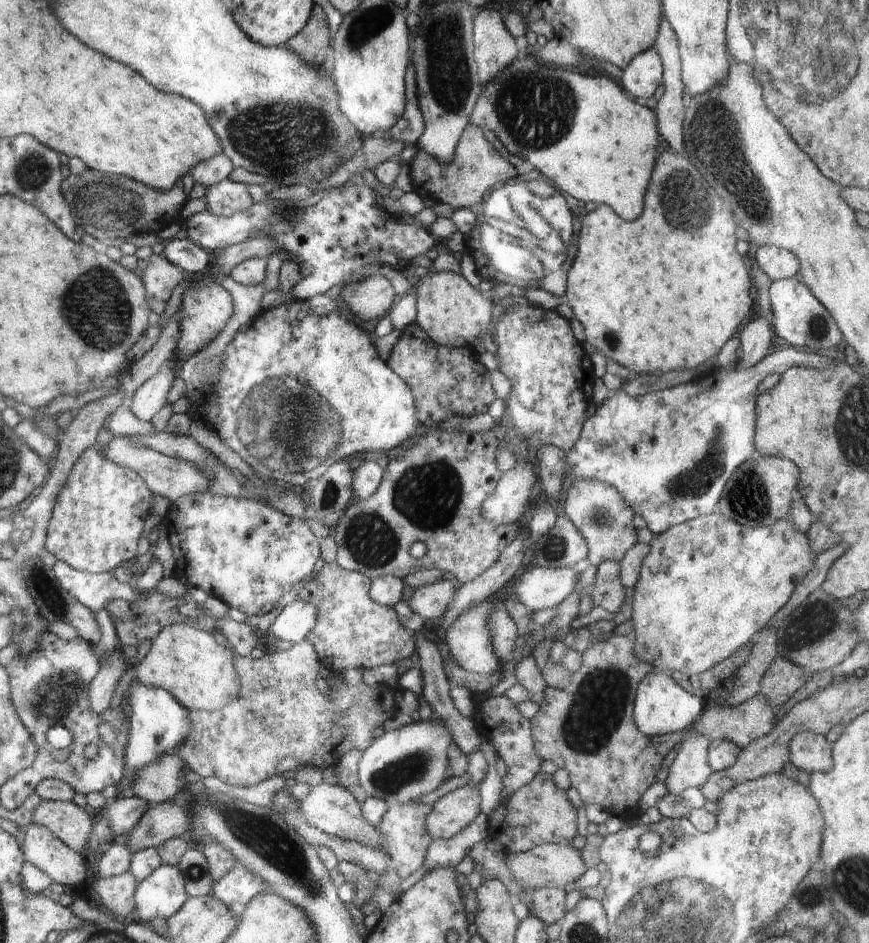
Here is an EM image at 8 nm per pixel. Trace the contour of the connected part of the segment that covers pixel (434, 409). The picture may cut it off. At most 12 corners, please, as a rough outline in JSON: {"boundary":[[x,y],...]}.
{"boundary":[[417,324],[388,362],[421,424],[488,413],[490,374],[472,346]]}

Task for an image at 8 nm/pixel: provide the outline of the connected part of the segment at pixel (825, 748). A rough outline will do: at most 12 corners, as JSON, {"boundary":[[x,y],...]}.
{"boundary":[[800,730],[788,746],[799,770],[825,773],[834,766],[824,735]]}

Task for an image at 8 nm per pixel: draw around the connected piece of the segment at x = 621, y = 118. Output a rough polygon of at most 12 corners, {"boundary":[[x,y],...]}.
{"boundary":[[521,55],[469,124],[564,194],[642,214],[662,138],[609,76]]}

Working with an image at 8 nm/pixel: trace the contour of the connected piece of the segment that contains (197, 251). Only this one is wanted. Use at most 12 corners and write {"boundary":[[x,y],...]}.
{"boundary":[[185,235],[168,240],[163,257],[200,277],[210,256]]}

